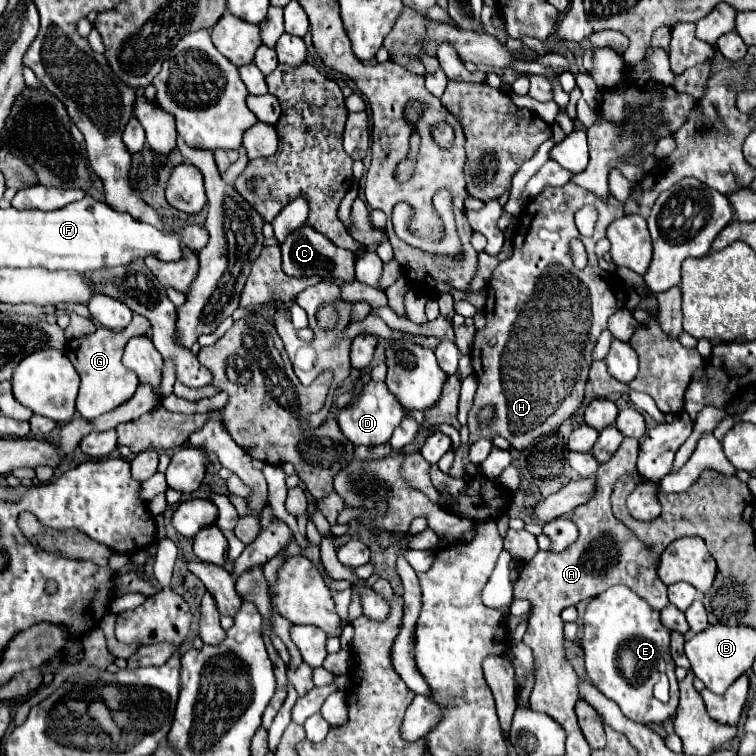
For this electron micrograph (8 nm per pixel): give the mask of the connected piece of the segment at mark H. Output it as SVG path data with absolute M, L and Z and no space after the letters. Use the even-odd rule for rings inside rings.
M568 182L566 186L560 186L560 188L546 186L520 212L520 222L518 222L514 238L512 238L512 246L514 246L512 256L496 266L490 282L486 284L486 290L488 290L488 302L484 308L486 326L476 332L472 352L470 352L474 374L478 380L478 390L474 396L474 404L470 408L472 420L476 420L478 410L484 408L486 404L492 404L496 408L496 418L486 428L478 428L478 424L474 424L470 428L470 438L466 444L460 444L460 448L456 450L454 464L448 472L452 478L464 478L464 476L474 478L476 476L476 464L470 462L468 450L478 438L502 436L510 442L512 448L524 450L536 438L558 430L560 424L566 422L570 416L574 416L576 410L582 406L584 386L586 386L588 370L592 364L592 356L590 356L592 348L594 348L600 332L606 330L608 318L614 312L622 310L624 300L626 300L626 296L624 296L626 286L622 284L622 280L610 272L604 272L598 266L598 258L594 254L594 244L596 244L596 240L604 238L608 224L614 222L616 218L624 216L622 206L624 204L618 202L610 194L608 194L608 200L604 202L596 194ZM584 204L594 204L600 212L600 218L598 218L594 236L592 238L582 236L582 242L588 252L588 266L584 270L578 270L572 264L570 240L580 238L580 232L574 224L574 214Z

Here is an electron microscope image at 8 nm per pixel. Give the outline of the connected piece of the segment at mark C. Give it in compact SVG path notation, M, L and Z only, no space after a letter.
M306 224L300 226L300 230L292 232L292 236L288 236L288 240L280 248L282 248L282 270L288 276L300 278L318 274L324 280L336 280L338 284L354 280L354 254L344 248L336 248L332 242L328 242L328 238L324 238Z

